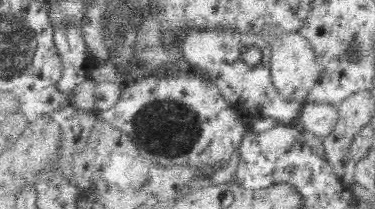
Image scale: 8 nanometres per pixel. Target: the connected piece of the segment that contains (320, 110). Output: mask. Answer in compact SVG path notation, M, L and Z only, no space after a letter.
M329 103L302 104L296 123L302 130L311 132L316 137L326 137L338 121L338 105Z

